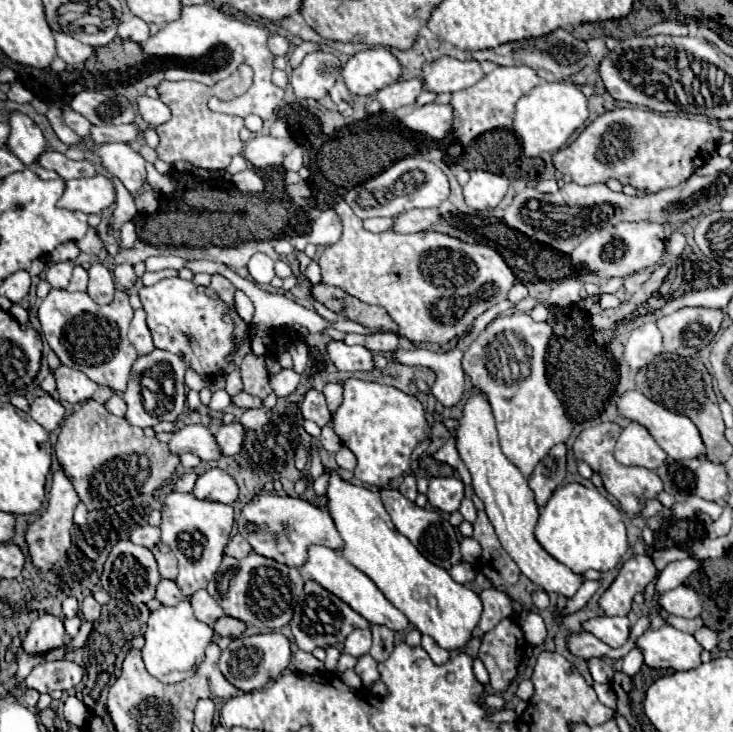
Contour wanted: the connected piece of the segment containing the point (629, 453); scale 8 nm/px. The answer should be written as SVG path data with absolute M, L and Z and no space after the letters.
M630 422L616 442L614 458L624 466L644 466L648 470L656 470L666 462L666 452L644 426Z

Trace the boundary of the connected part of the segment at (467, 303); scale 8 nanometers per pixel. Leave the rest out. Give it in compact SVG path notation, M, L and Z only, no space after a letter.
M344 200L336 202L334 208L340 212L344 234L342 240L328 246L318 260L322 282L338 286L366 304L386 308L398 324L402 338L414 344L448 344L460 338L476 316L508 300L516 276L490 246L466 244L440 232L374 234L362 228L362 220L356 218Z

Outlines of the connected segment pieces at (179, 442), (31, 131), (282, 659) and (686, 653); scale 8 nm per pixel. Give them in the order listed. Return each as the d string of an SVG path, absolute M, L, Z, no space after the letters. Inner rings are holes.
M190 424L190 426L178 428L172 434L172 438L168 442L168 448L176 456L192 452L192 454L200 456L204 462L218 460L222 456L212 432L202 424Z
M10 112L8 114L10 124L10 136L8 136L8 148L26 164L34 164L38 156L46 150L46 138L42 130L34 124L34 120L24 112Z
M280 632L256 634L256 636L248 636L248 638L234 638L220 656L220 672L236 688L240 688L244 692L252 692L252 690L264 688L270 680L276 680L290 664L290 658L292 658L290 642Z
M670 624L658 630L646 630L638 642L644 660L650 668L670 668L670 670L692 670L702 664L702 646L688 632L680 632Z

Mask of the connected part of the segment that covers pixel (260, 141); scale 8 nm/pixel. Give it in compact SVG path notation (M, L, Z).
M268 134L254 136L244 144L244 158L254 168L266 168L266 166L280 166L286 154L290 154L294 148L292 138L272 138Z

